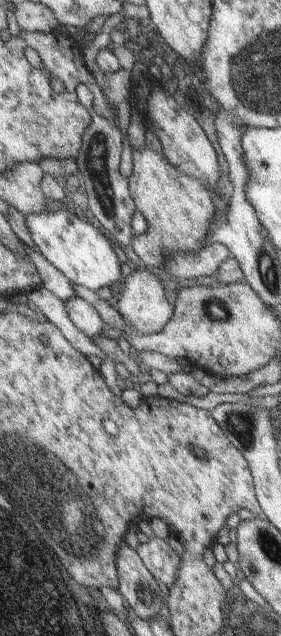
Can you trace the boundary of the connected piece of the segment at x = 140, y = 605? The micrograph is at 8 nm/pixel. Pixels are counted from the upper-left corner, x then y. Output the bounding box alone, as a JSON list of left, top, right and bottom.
[115,542,165,618]

